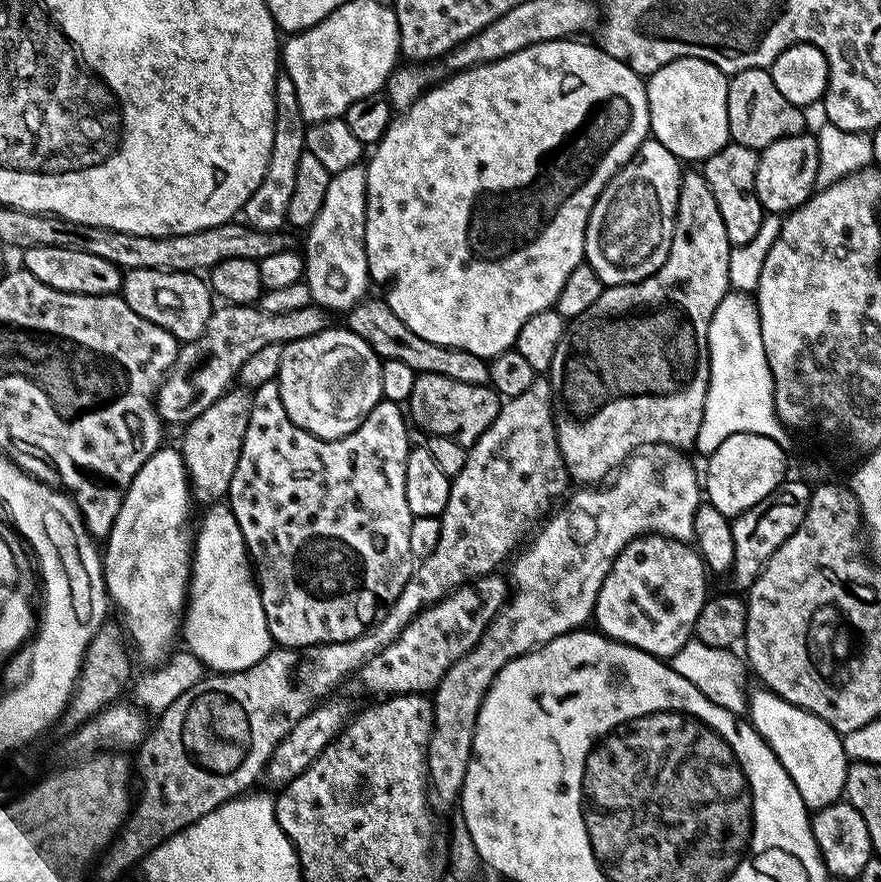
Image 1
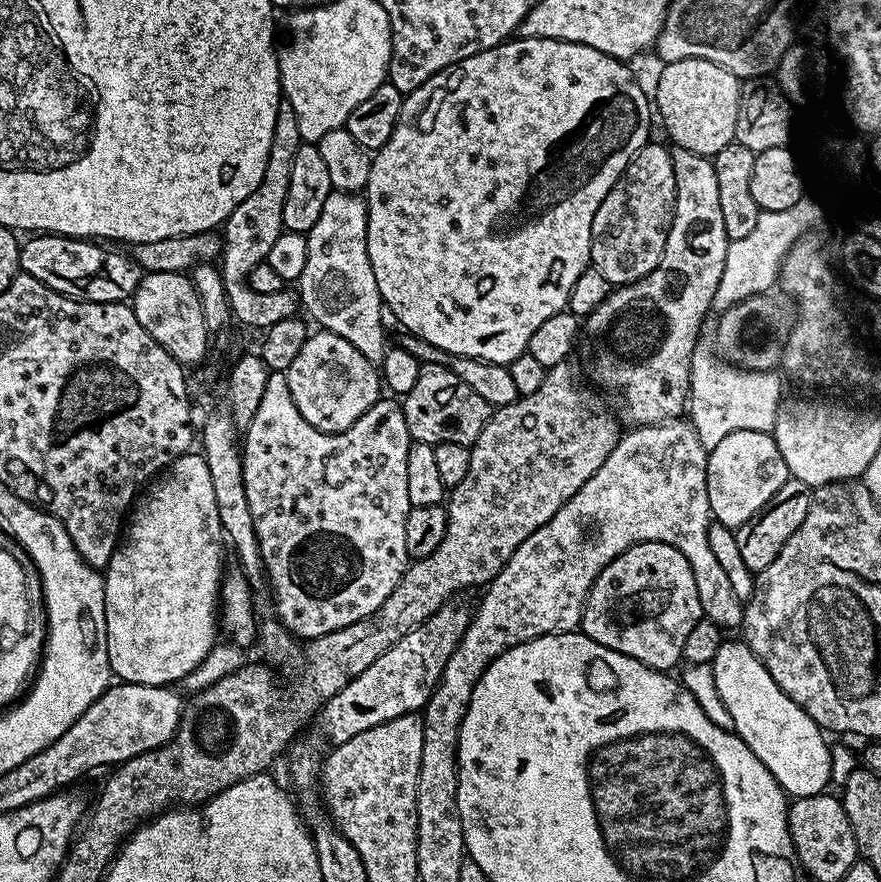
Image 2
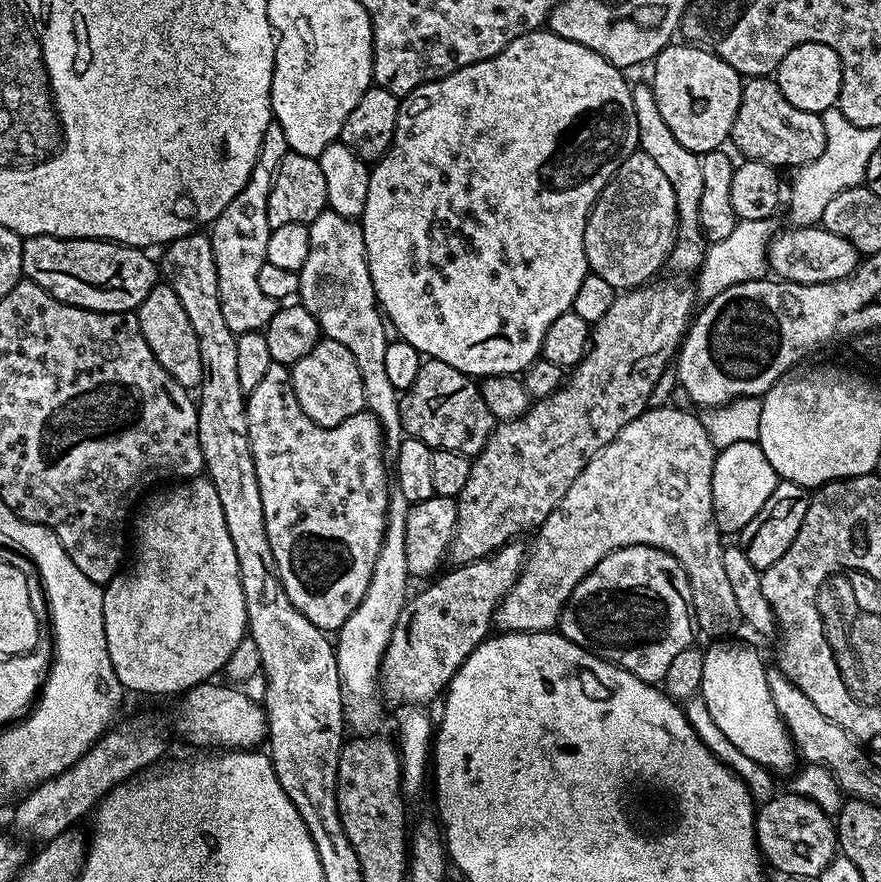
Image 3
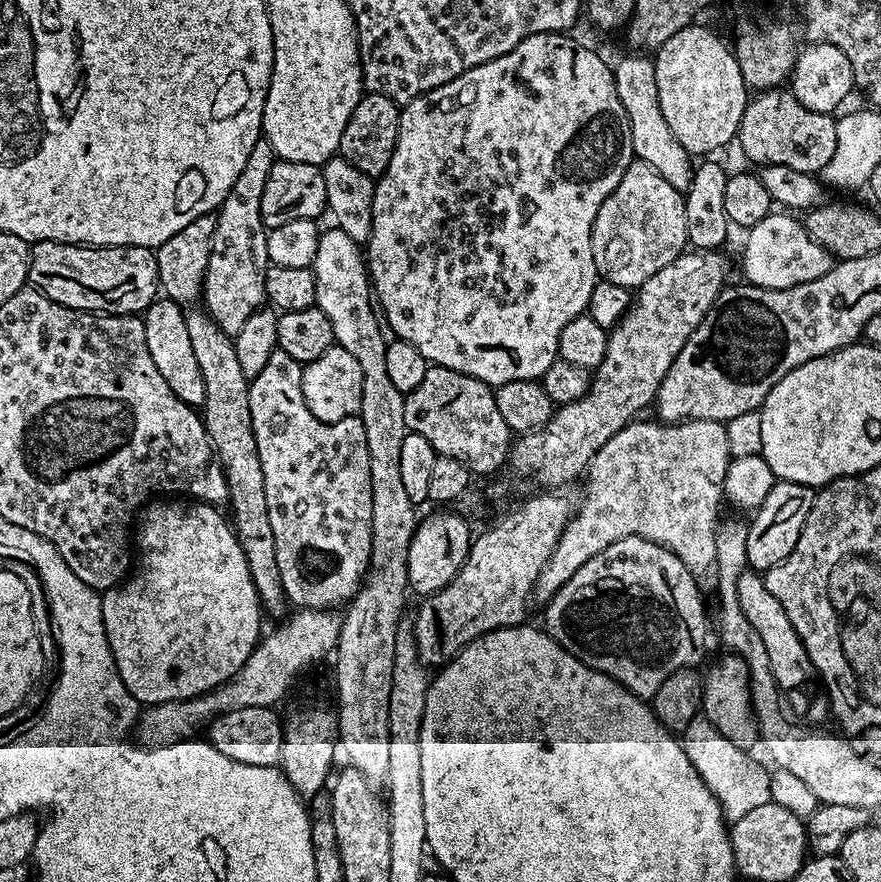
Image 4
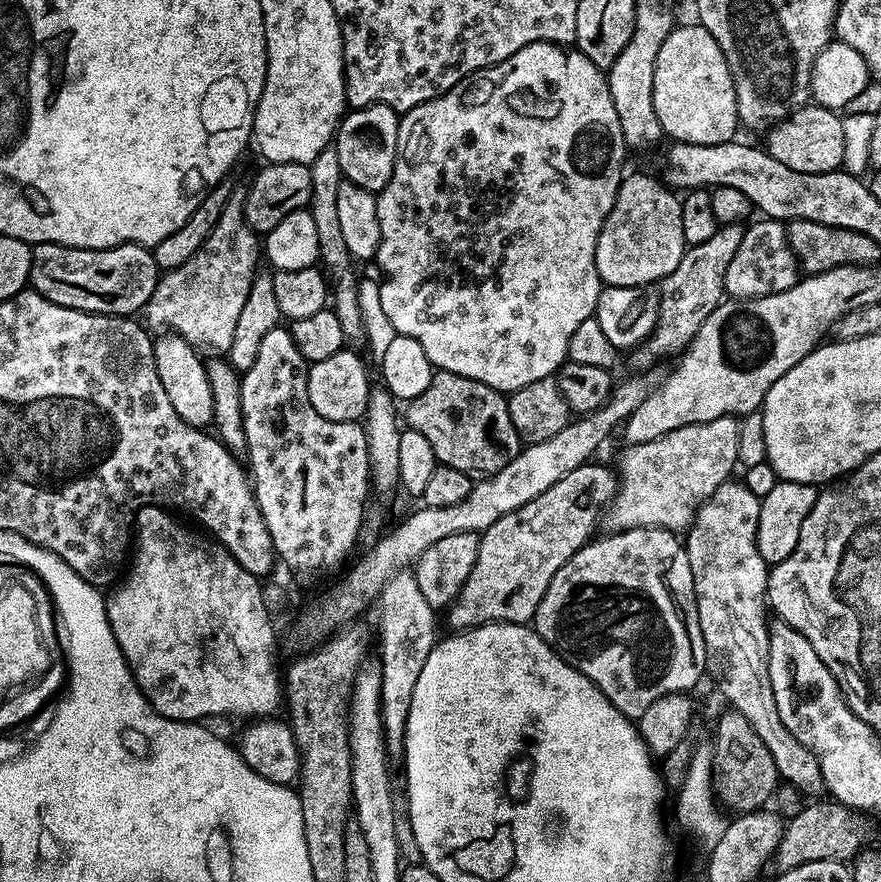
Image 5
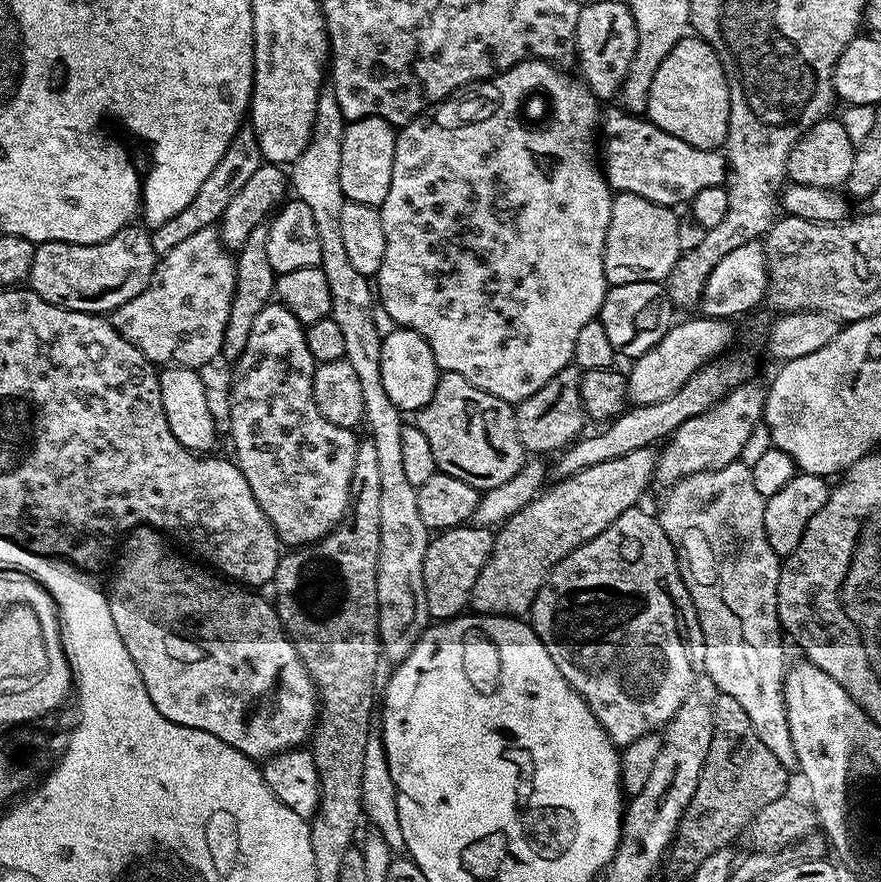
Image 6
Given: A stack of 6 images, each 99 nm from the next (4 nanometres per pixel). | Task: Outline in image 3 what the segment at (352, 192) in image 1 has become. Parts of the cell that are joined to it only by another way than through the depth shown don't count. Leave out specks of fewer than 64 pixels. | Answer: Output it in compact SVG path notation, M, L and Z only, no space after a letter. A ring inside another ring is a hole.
M326 210L308 225L308 233L310 254L306 254L306 262L299 271L299 303L310 310L310 314L314 314L321 333L327 339L342 342L342 346L354 354L354 362L358 362L358 374L362 374L367 411L378 418L380 427L384 429L387 447L395 450L399 448L402 439L401 393L397 392L390 377L386 375L386 346L390 336L386 331L385 317L376 303L376 291L370 278L362 230L356 220Z

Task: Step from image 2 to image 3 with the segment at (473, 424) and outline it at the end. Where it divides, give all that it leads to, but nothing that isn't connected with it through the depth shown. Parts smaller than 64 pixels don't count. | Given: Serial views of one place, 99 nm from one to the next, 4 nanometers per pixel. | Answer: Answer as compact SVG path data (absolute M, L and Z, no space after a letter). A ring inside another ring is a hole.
M425 359L418 378L414 378L414 386L400 397L401 429L411 439L426 442L433 450L445 448L475 458L486 446L497 423L482 398L479 383L441 360Z

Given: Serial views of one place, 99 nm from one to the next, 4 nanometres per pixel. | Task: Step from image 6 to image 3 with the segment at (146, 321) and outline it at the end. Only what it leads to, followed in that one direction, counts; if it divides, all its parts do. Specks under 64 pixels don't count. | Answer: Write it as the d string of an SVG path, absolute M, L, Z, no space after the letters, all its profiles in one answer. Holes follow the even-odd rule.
M275 122L268 124L260 153L254 162L254 170L246 186L238 190L234 202L230 202L230 206L226 206L226 210L222 210L222 214L218 214L218 218L210 225L218 270L222 318L226 318L226 326L230 326L230 330L237 334L259 332L267 328L278 307L278 302L267 294L262 294L262 289L258 287L258 270L262 270L266 262L266 242L273 230L268 217L270 190L274 186L278 166L282 166L282 158L286 158L289 150L286 134L282 134L282 126ZM244 236L252 237L247 240Z

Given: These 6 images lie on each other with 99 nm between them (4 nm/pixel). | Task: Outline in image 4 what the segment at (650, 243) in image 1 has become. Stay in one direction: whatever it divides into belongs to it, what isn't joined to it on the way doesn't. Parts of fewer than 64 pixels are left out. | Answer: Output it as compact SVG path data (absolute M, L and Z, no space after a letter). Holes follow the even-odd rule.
M634 162L594 218L592 249L597 273L618 286L635 290L650 274L670 266L688 247L684 196L658 170Z

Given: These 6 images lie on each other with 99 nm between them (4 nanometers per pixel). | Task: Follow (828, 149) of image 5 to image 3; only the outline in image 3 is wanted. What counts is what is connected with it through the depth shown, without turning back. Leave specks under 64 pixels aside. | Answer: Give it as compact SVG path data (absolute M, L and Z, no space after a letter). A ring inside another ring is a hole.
M754 76L741 87L730 144L741 152L744 160L766 162L777 170L797 170L804 164L813 163L822 154L826 146L826 130L821 114L807 113L792 106L775 79Z

